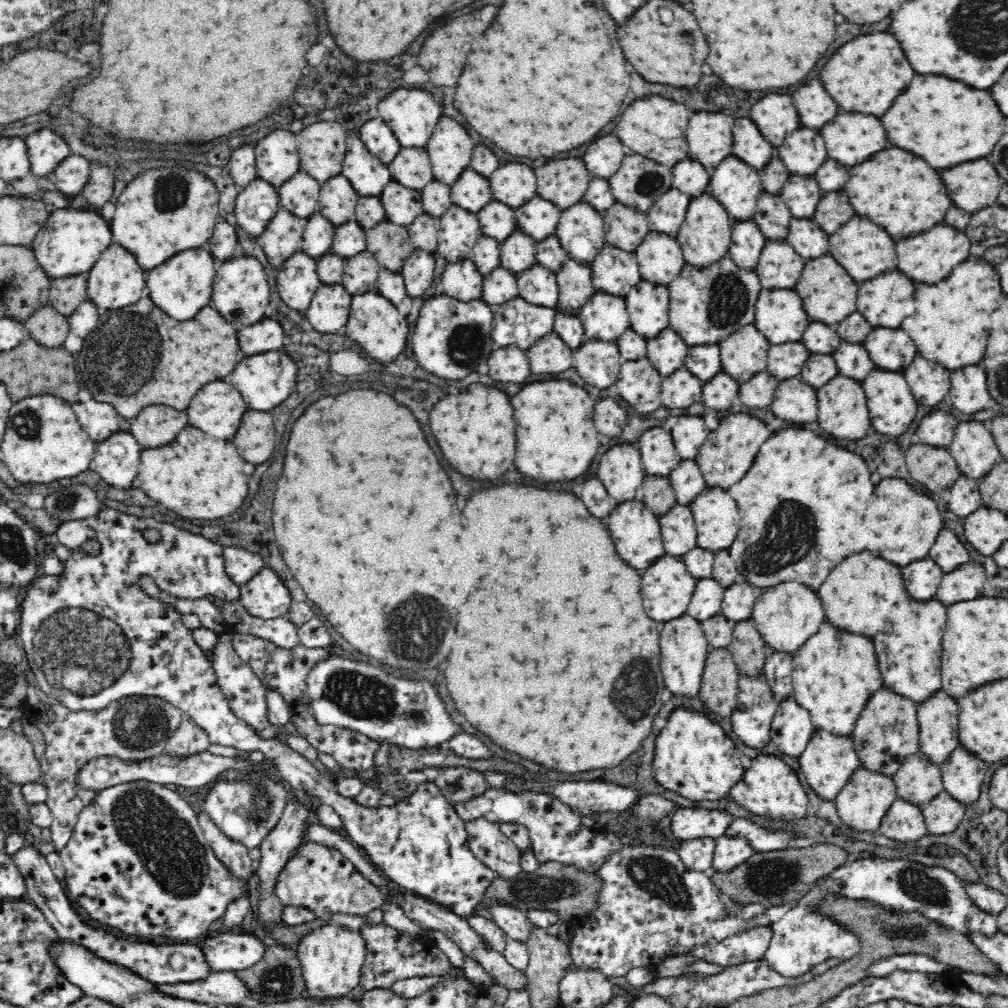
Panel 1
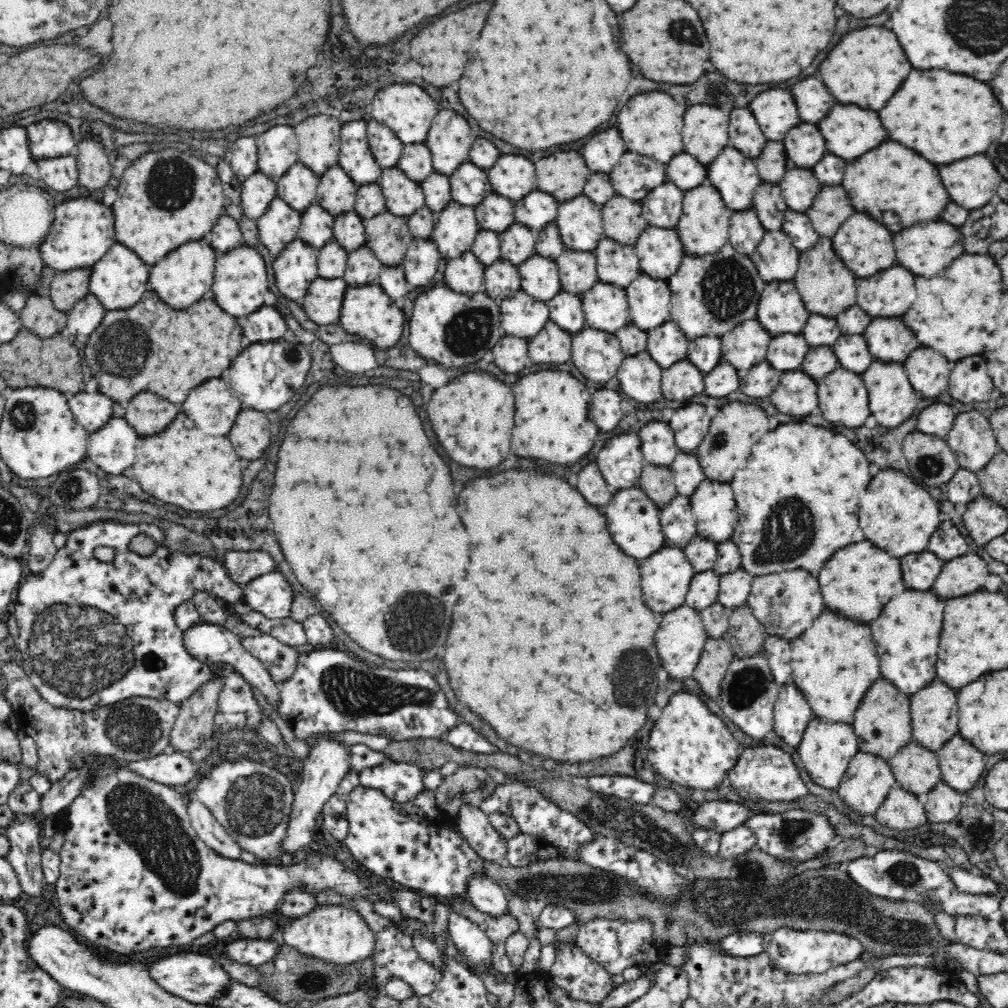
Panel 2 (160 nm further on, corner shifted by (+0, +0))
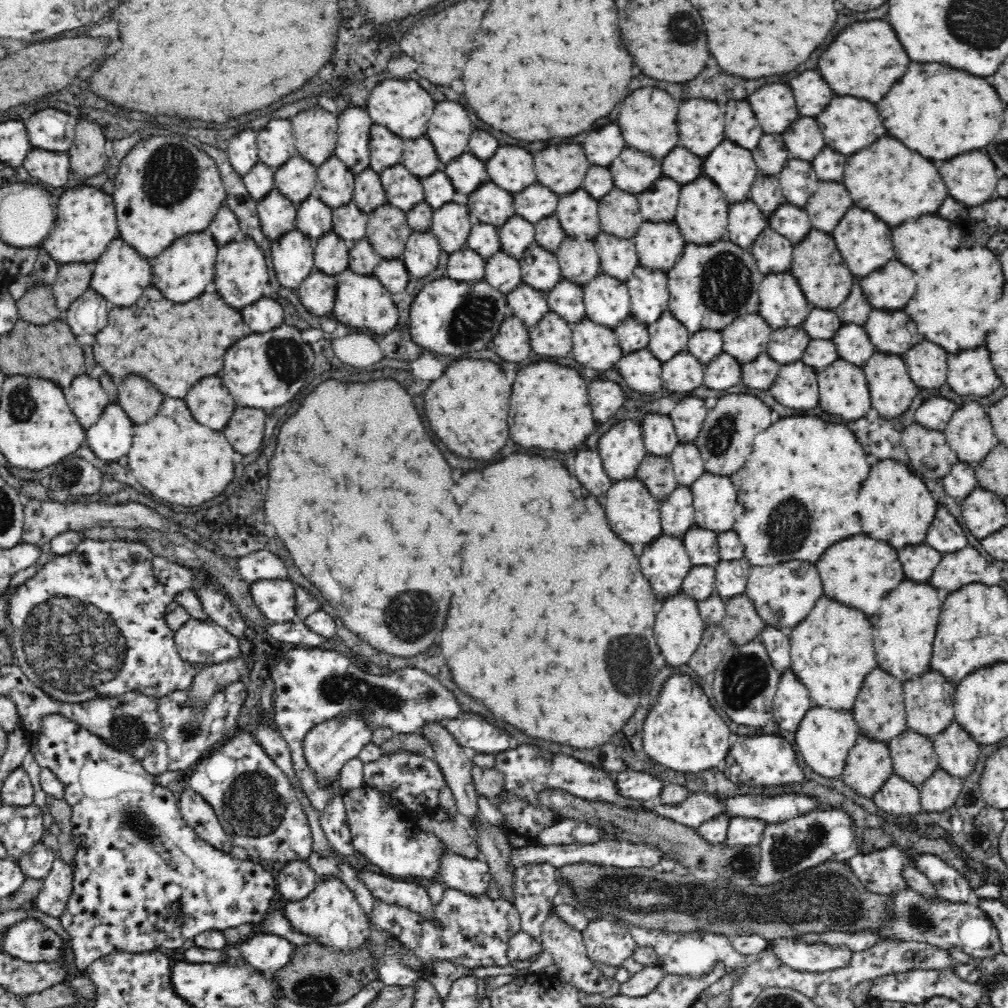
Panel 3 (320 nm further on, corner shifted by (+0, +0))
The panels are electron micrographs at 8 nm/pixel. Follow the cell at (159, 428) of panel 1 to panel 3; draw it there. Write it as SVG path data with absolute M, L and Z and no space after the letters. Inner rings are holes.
M124 380L118 384L117 404L136 425L152 423L164 404L164 396L148 380Z

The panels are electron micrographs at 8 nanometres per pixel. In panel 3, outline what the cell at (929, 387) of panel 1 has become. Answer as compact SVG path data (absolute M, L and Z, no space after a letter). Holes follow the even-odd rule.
M924 340L922 344L908 350L902 358L916 386L926 388L926 390L940 388L942 384L946 384L947 387L948 356L944 348Z

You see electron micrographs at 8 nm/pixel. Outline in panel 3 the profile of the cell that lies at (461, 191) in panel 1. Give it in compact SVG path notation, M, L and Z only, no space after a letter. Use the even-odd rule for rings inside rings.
M464 154L456 164L446 164L445 173L449 176L455 192L470 196L478 191L482 184L489 182L484 162L476 160L470 154Z

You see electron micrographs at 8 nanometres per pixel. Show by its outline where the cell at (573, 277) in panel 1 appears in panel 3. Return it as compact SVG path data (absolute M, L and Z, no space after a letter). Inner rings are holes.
M566 237L554 255L559 262L562 279L581 288L602 273L594 240Z

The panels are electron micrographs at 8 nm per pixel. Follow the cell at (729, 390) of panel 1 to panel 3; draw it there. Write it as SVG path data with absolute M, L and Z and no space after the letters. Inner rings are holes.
M718 354L712 362L705 365L703 384L710 390L728 390L741 382L741 364L733 356Z

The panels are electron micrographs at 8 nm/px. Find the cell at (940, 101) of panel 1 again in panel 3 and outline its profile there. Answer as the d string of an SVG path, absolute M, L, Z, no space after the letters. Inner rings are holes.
M910 64L908 72L900 78L896 88L892 88L892 92L884 100L880 100L876 108L884 118L884 126L888 128L888 134L898 138L910 150L916 150L930 160L950 160L958 154L988 146L988 142L996 138L1002 126L1000 112L1004 112L1006 106L1000 102L996 90L984 78L968 76L968 72L944 68L940 64Z

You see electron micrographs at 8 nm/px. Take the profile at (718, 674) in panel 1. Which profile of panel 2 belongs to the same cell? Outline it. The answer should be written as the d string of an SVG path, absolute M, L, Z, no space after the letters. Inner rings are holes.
M725 637L714 640L708 638L700 662L694 670L693 678L700 687L702 694L714 702L720 702L722 680L728 672L728 666L736 658Z

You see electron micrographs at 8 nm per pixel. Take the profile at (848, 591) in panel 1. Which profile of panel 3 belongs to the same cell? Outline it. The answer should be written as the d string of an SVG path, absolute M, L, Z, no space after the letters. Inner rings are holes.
M854 536L852 540L834 544L818 560L816 568L820 570L820 576L824 580L824 594L828 598L840 602L842 606L856 608L864 614L876 614L880 600L904 580L896 550L868 536Z

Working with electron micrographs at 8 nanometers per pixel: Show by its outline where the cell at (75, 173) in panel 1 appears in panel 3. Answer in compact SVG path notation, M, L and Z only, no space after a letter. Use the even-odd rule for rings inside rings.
M34 148L26 156L23 166L30 172L30 176L42 180L44 184L50 184L52 188L62 188L70 178L70 157L64 152L44 152L41 148Z

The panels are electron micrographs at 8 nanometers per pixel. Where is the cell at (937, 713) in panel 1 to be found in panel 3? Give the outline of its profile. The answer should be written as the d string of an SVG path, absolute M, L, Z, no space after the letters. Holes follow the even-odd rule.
M930 672L924 676L924 680L910 680L904 682L903 695L906 709L907 728L920 734L932 738L944 732L952 722L955 721L954 710L954 684L948 684L944 676L938 672Z

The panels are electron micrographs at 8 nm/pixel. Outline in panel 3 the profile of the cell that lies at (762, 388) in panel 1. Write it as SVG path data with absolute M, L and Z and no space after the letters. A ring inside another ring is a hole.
M764 352L756 360L741 366L741 382L746 388L768 390L776 380L780 367L780 364L770 360L770 355Z

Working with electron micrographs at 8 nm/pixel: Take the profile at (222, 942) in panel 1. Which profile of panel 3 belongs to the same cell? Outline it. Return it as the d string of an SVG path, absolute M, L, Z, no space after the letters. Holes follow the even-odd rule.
M258 932L252 938L239 942L241 958L250 966L271 977L292 956L293 944L286 938Z

